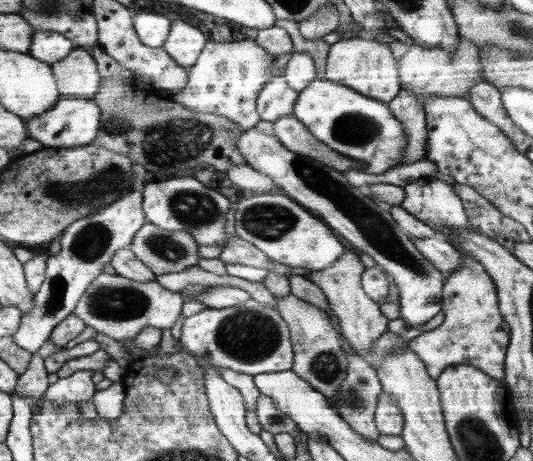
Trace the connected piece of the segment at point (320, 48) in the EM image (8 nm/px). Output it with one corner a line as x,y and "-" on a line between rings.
277,19
275,25
287,30
291,36
293,51
308,53
315,63
316,77
323,79
326,71
326,61
330,43
327,43
324,38
309,39
300,34
299,22
288,19

